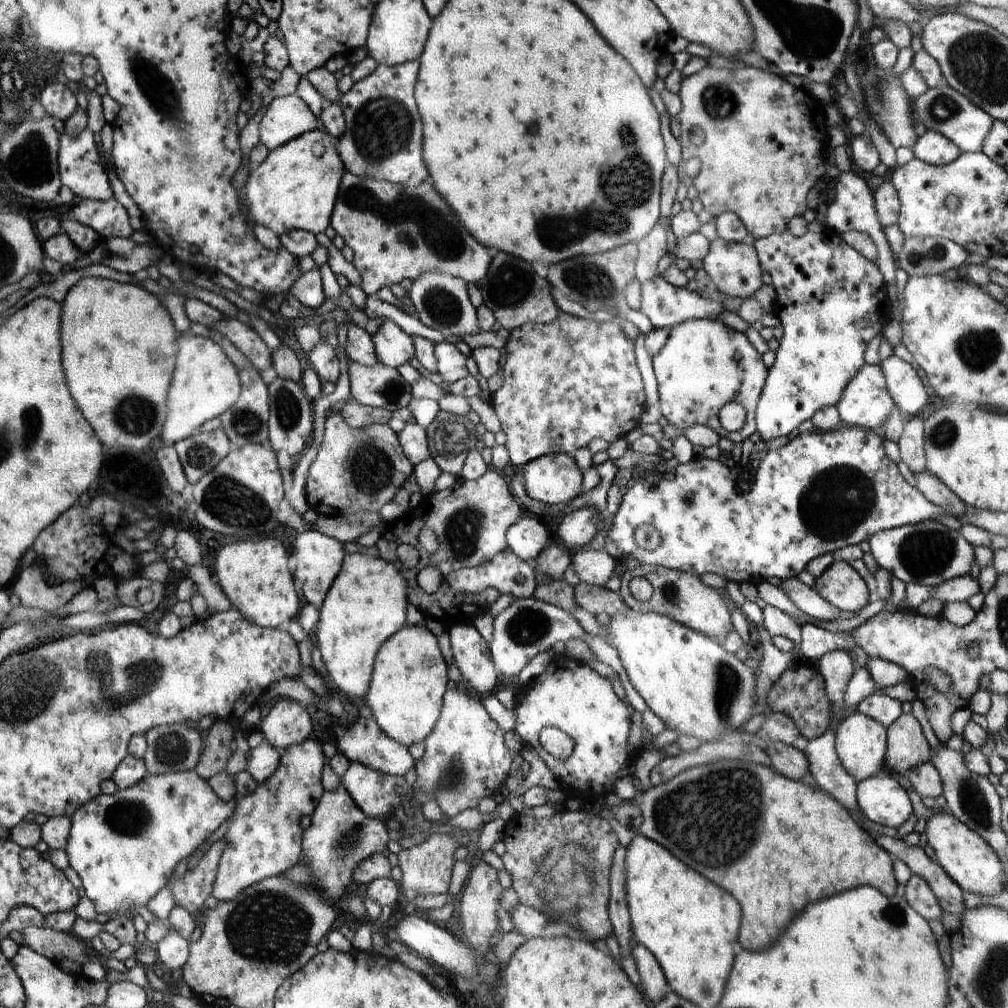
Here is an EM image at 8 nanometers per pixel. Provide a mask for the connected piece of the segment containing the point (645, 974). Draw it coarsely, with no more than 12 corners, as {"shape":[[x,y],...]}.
{"shape":[[633,942],[632,956],[650,1006],[670,990],[656,958]]}

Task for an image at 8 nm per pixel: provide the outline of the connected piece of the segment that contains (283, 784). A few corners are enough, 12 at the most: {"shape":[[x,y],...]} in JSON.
{"shape":[[323,742],[236,795],[212,894],[288,872],[323,796]]}

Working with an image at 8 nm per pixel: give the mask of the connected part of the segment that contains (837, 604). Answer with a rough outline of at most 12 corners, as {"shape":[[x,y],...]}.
{"shape":[[835,561],[812,590],[855,615],[873,596],[846,561]]}

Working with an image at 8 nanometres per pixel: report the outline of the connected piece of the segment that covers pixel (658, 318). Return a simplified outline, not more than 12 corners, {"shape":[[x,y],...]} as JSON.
{"shape":[[660,275],[641,285],[654,328],[718,320],[720,303]]}

